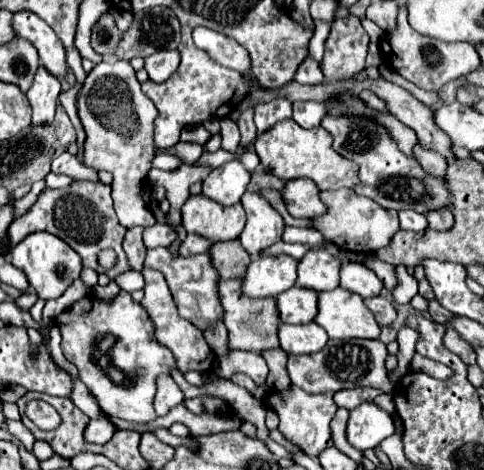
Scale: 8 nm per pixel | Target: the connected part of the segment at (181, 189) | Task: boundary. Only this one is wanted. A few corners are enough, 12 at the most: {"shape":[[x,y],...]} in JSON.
{"shape":[[180,166],[176,172],[152,168],[148,182],[168,190],[168,226],[182,222],[180,206],[188,188],[206,180],[210,166]]}

